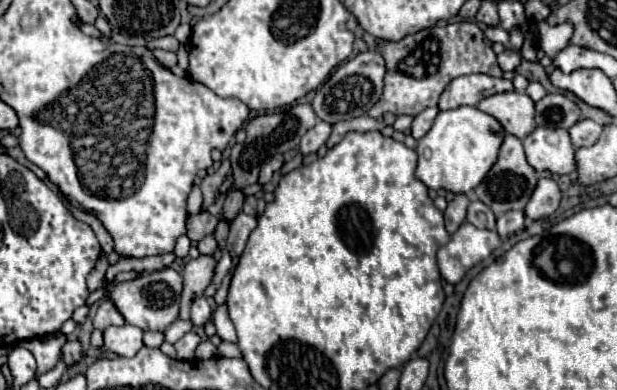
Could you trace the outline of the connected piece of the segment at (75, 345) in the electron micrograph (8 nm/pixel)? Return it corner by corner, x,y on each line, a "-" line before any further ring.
67,341
61,349
61,359
65,359
67,365
81,359
81,343
79,341

